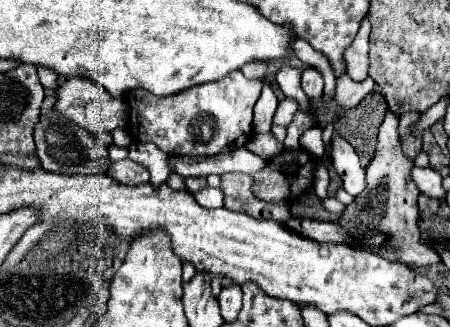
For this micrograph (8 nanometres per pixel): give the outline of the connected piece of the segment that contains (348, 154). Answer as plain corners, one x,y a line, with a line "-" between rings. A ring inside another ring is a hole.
339,134
333,136
333,166
343,180
343,188
351,196
359,196
359,192
363,192
363,188
367,186
365,170
359,164
359,156
355,154
353,146

